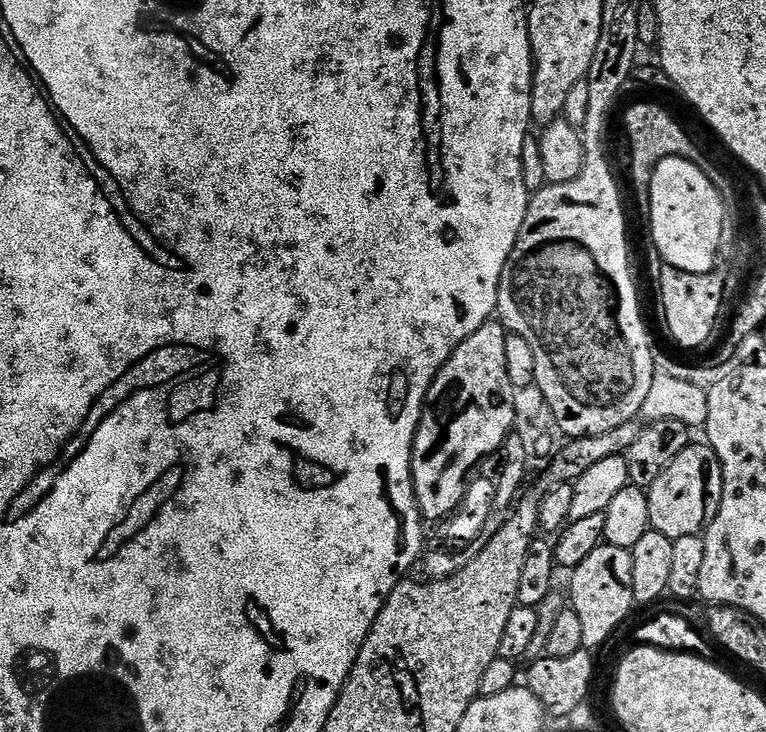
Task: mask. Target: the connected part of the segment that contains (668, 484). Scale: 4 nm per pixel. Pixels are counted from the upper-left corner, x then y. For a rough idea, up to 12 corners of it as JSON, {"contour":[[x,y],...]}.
{"contour":[[707,442],[676,455],[647,489],[648,519],[669,538],[720,509],[724,468]]}

